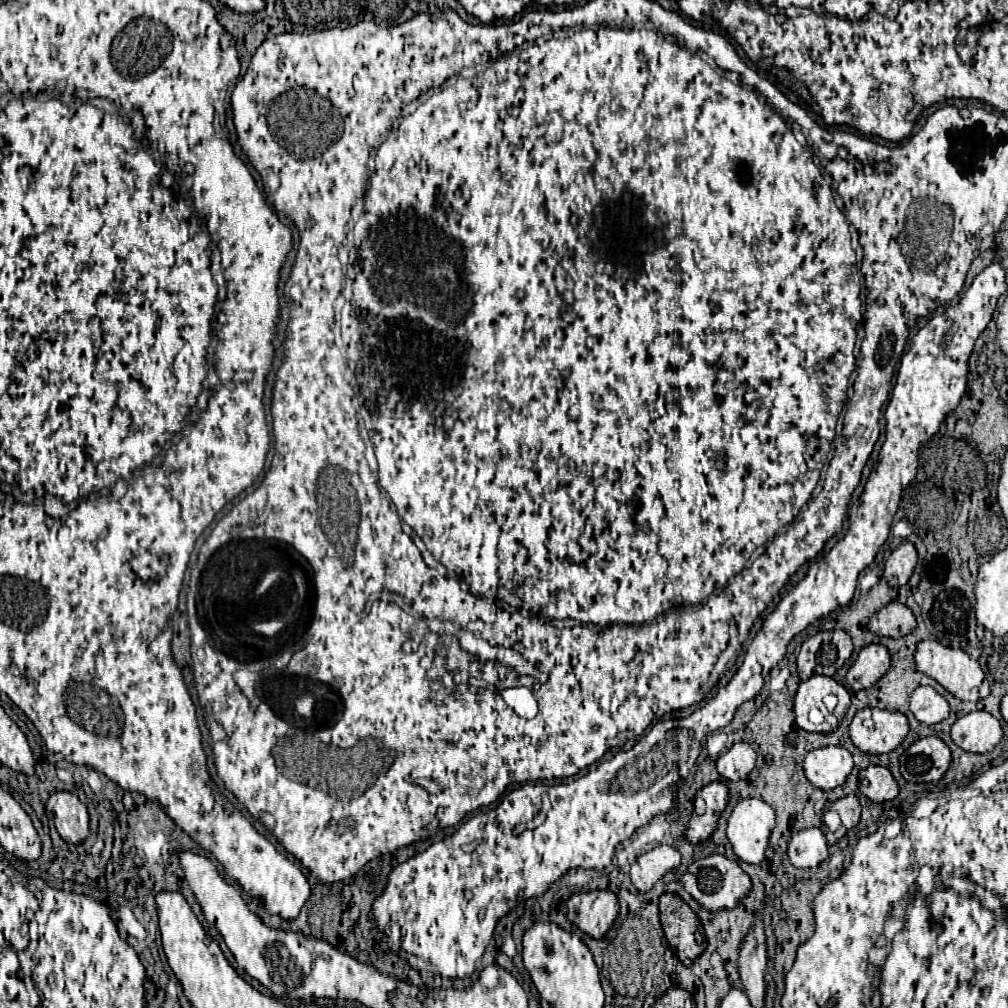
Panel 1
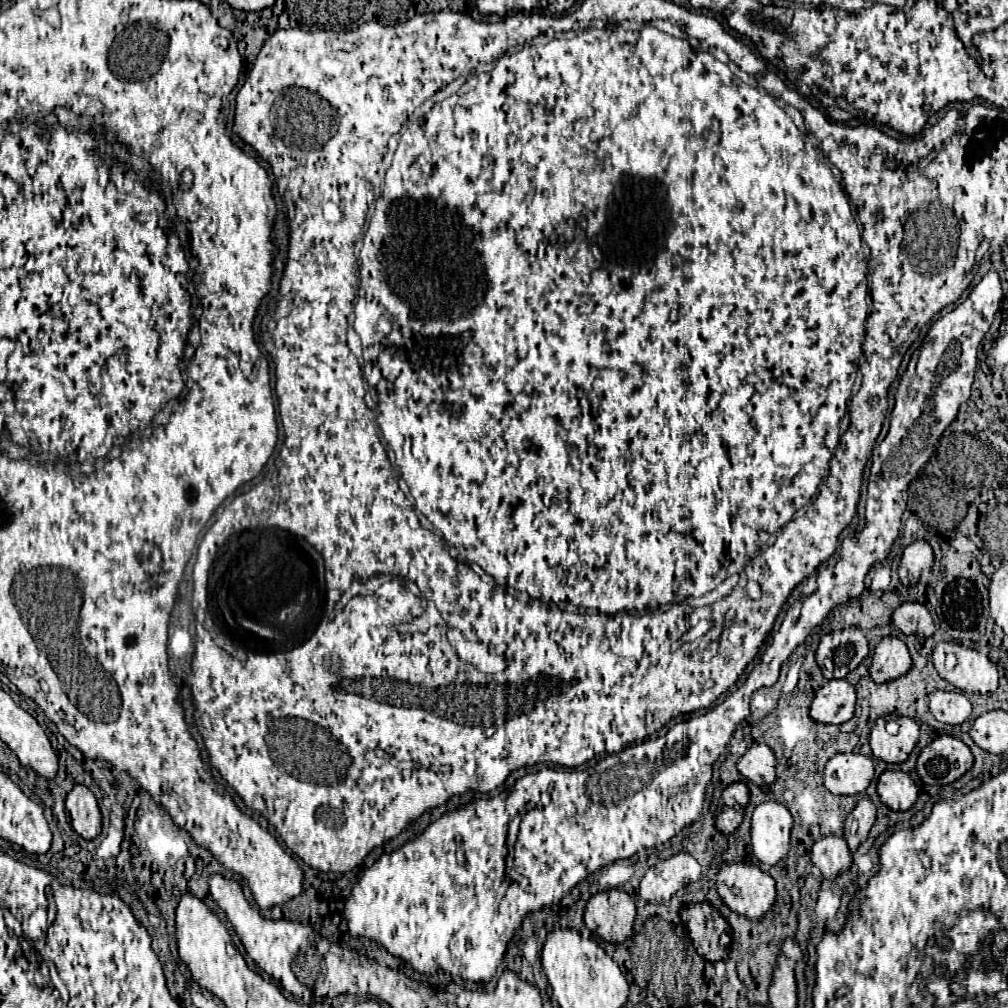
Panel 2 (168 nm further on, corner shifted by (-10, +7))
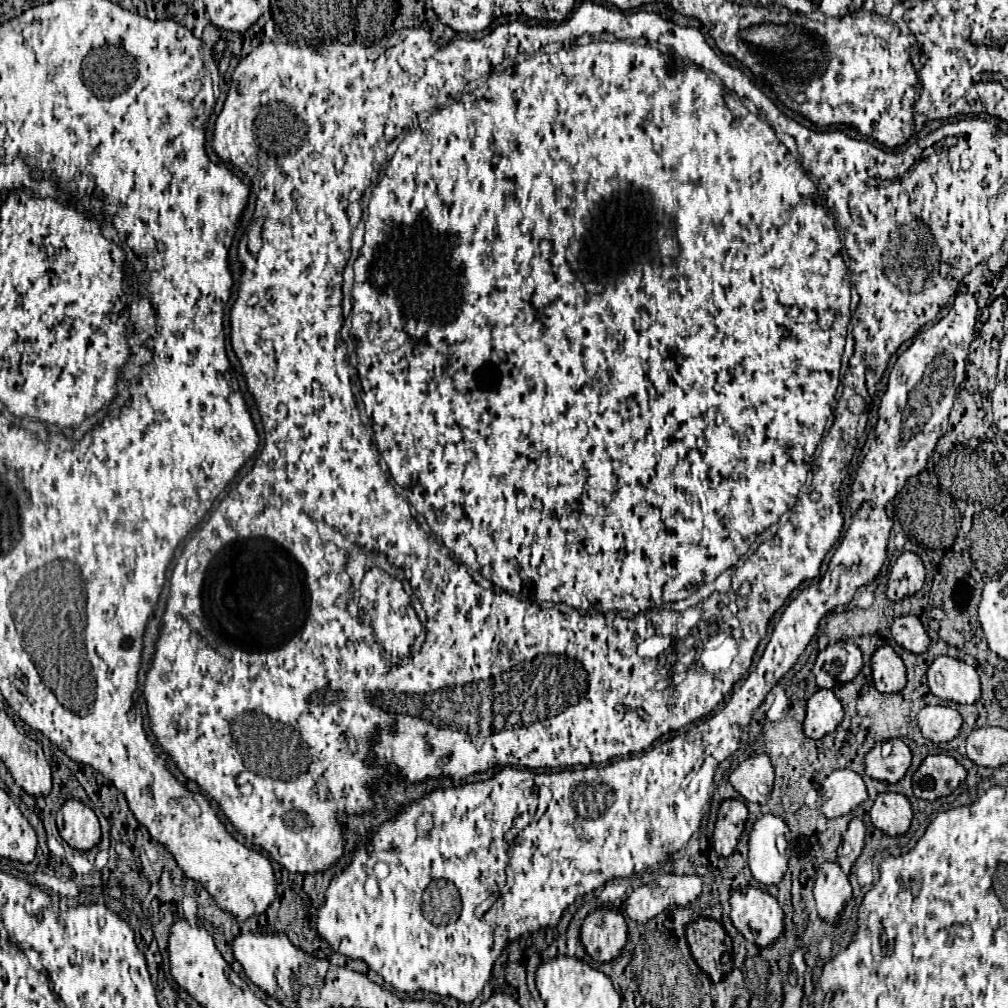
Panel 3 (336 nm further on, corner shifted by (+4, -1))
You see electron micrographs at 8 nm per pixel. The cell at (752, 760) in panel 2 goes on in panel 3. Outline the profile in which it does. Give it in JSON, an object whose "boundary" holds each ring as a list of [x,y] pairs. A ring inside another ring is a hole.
{"boundary":[[[757,754],[743,760],[729,776],[731,786],[749,802],[765,804],[767,796],[759,794],[759,786],[773,784],[773,766],[767,754]]]}

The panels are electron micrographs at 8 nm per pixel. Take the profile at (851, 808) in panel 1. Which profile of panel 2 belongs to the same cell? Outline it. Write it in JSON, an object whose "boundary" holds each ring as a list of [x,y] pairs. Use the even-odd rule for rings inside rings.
{"boundary":[[[863,796],[863,798],[857,802],[855,810],[851,812],[851,818],[859,824],[857,838],[859,838],[861,842],[865,842],[867,836],[869,836],[869,830],[873,828],[873,822],[875,822],[875,806],[873,806],[873,802],[871,802],[867,796]]]}

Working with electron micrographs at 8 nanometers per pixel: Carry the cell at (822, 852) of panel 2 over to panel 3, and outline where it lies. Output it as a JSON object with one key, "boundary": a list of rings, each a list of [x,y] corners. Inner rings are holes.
{"boundary":[[[837,862],[821,864],[813,886],[813,896],[817,902],[817,914],[827,922],[837,922],[839,912],[851,898],[849,878]]]}

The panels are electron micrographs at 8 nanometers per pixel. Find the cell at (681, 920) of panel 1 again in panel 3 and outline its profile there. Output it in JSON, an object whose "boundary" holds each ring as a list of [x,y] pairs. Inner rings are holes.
{"boundary":[[[697,918],[685,926],[687,944],[697,966],[713,980],[719,982],[725,976],[721,956],[731,950],[731,938],[723,926],[711,918]]]}

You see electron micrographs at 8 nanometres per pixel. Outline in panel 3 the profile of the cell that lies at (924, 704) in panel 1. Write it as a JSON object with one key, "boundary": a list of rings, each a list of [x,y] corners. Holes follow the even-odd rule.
{"boundary":[[[925,706],[917,718],[923,736],[933,742],[949,742],[961,728],[961,714],[951,706]]]}

